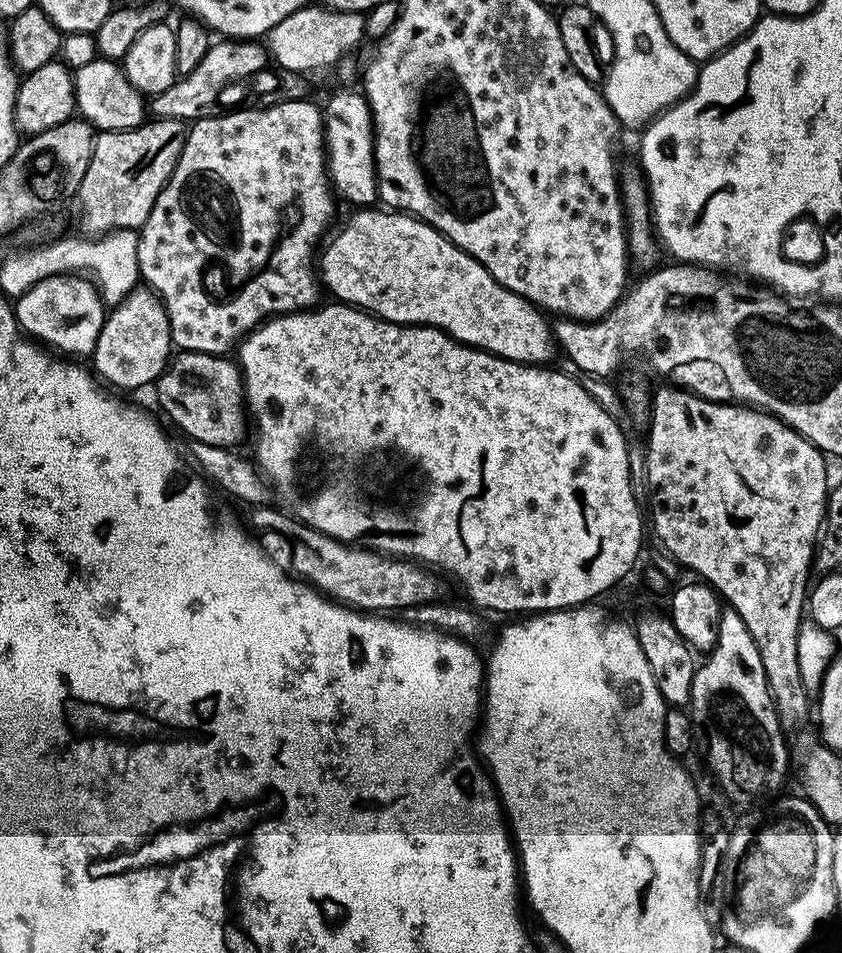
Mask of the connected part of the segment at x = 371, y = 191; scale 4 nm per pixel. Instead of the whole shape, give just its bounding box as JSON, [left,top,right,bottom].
[322,92,378,206]

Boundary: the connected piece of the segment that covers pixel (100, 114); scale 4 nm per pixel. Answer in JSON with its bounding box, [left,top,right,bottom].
[72,58,146,132]

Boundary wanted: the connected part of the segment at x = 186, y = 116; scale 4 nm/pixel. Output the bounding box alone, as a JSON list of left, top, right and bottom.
[150,38,270,122]

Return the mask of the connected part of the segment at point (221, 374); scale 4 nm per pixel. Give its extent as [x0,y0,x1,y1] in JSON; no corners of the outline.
[154,350,250,449]

